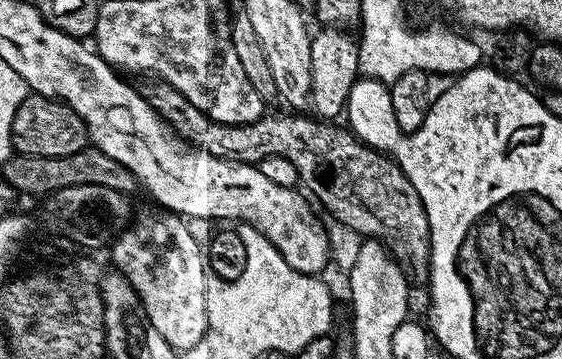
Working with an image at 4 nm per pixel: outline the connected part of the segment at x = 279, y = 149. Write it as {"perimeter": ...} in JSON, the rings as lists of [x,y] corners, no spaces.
{"perimeter":[[[155,82],[151,89],[146,89],[145,95],[155,113],[192,148],[200,148],[222,160],[256,166],[270,156],[289,158],[297,169],[299,184],[308,193],[316,192],[324,206],[349,231],[356,232],[359,238],[382,242],[412,273],[428,275],[431,262],[429,218],[417,190],[413,190],[413,182],[409,182],[390,156],[368,148],[354,132],[343,126],[334,128],[336,125],[331,122],[318,122],[310,115],[303,116],[307,114],[267,114],[252,124],[222,124],[197,110],[185,94],[162,82]]]}

